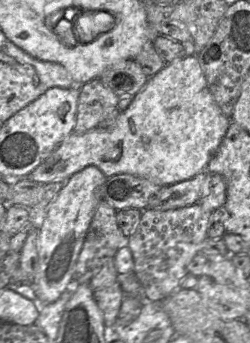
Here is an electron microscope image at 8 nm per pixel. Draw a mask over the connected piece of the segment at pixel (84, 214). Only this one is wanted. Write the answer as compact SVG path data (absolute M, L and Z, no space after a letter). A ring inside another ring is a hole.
M93 165L87 166L81 171L70 176L65 181L62 189L48 208L37 239L39 265L34 279L30 283L40 304L56 301L64 291L72 288L75 283L73 282L73 277L76 262L89 231L95 211L100 202L104 199L104 187L106 181L107 177L98 167Z

